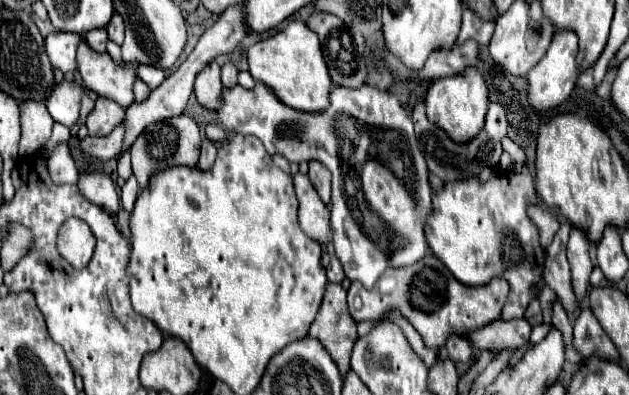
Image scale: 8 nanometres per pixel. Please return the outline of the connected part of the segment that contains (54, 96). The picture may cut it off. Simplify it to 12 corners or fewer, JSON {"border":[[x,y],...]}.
{"border":[[77,81],[55,83],[45,99],[49,115],[73,127],[81,103],[99,95]]}

